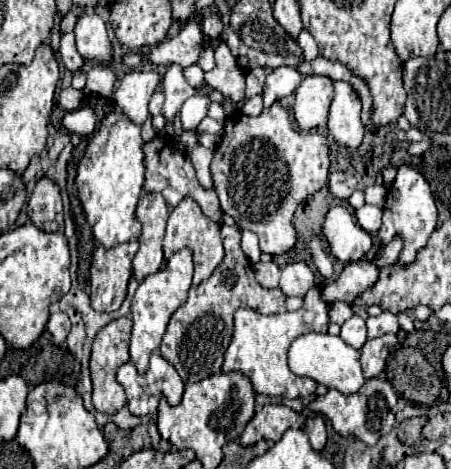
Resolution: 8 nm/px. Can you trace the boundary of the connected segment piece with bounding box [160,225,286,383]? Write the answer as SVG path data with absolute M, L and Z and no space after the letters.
M222 225L222 241L226 249L224 261L214 269L206 283L202 281L200 285L190 287L186 303L178 307L168 323L160 353L176 367L184 383L202 381L204 377L222 371L224 351L232 339L232 319L240 307L250 307L264 315L284 311L284 291L280 287L266 289L256 281L254 269L240 249L240 237L242 233L236 225Z

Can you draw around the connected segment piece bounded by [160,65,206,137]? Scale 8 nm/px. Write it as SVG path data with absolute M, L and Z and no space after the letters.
M168 65L166 69L166 75L164 75L164 81L162 81L162 87L164 87L164 95L166 95L166 101L164 101L164 107L162 107L162 113L164 117L168 119L166 127L160 131L164 133L164 137L172 137L174 135L174 129L172 129L172 117L180 111L182 103L196 95L196 93L206 93L206 91L196 91L192 89L186 79L184 79L184 69L180 65Z

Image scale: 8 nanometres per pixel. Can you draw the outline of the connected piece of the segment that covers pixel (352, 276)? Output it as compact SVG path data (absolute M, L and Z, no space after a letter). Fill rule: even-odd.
M368 259L352 261L342 269L340 277L334 283L322 287L320 297L326 303L334 303L334 301L352 303L364 291L372 289L372 285L378 281L378 273L380 269L372 265Z

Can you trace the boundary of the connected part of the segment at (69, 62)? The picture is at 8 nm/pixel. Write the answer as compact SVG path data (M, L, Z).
M62 33L60 35L60 57L62 57L62 63L66 65L68 71L76 73L82 69L84 59L74 45L74 33Z

